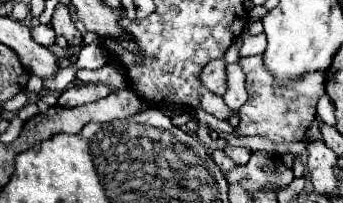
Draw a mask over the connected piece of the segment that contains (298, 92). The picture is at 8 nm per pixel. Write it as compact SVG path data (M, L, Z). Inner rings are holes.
M261 56L241 58L239 66L247 76L247 92L249 100L239 108L239 126L235 128L239 136L259 136L271 142L297 142L306 139L305 130L315 120L317 100L325 94L325 76L321 72L309 72L297 84L277 84L263 66ZM285 136L285 138L281 138Z

